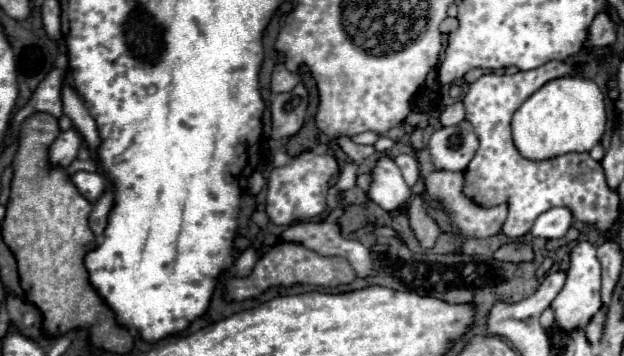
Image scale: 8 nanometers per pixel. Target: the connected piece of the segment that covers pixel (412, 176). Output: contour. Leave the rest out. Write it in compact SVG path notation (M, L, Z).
M400 154L394 160L396 160L396 164L398 164L398 168L400 168L402 176L404 176L404 180L410 182L410 184L414 184L418 180L418 164L416 164L416 158L414 156L408 156L408 154Z

